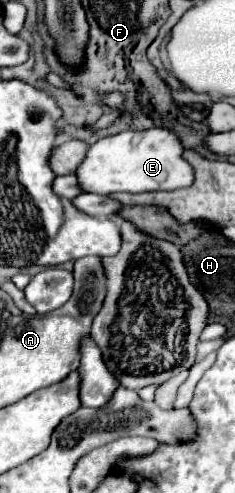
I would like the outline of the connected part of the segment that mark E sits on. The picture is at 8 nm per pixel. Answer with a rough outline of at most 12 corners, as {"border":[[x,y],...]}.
{"border":[[161,127],[89,145],[83,193],[171,191],[193,183]]}

